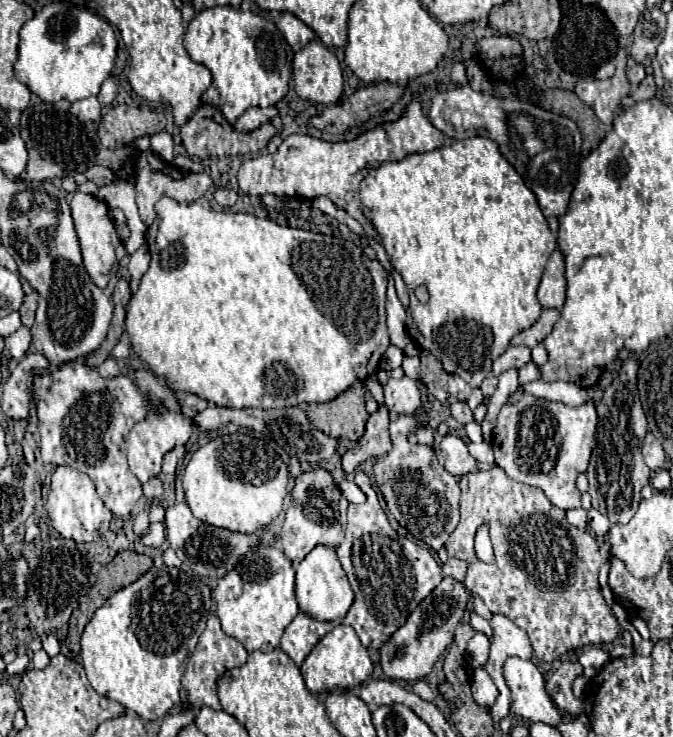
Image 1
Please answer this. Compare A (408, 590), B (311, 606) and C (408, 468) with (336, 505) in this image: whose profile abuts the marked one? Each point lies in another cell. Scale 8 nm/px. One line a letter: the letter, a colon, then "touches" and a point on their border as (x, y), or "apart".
A: touches (344, 526)
B: touches (313, 548)
C: apart

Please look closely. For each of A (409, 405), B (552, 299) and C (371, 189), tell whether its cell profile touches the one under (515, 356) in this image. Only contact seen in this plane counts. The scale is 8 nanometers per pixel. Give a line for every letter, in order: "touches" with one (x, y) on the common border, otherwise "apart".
A: apart
B: apart
C: touches (497, 357)

